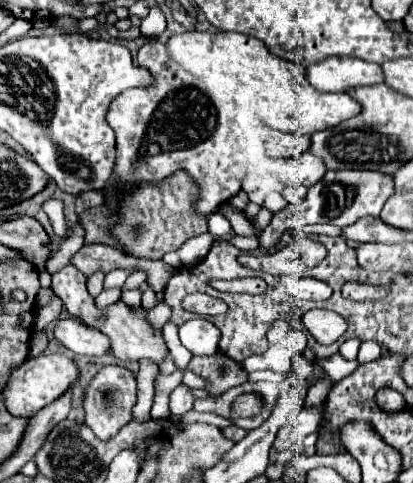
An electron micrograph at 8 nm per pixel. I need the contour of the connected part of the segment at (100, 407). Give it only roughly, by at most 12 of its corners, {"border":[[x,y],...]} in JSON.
{"border":[[106,365],[84,395],[86,425],[114,437],[136,403],[134,373]]}

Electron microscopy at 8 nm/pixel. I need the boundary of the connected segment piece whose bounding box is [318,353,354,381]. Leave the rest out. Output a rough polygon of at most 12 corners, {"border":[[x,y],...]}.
{"border":[[338,353],[318,363],[324,375],[340,381],[354,373],[352,363]]}

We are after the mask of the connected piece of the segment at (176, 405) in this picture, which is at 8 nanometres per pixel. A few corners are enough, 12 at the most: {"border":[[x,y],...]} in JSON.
{"border":[[180,383],[170,393],[170,413],[182,415],[192,409],[196,397]]}

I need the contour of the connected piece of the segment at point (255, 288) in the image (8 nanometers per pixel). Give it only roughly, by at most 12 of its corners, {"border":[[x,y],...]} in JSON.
{"border":[[234,279],[212,281],[220,291],[264,293],[266,281]]}

